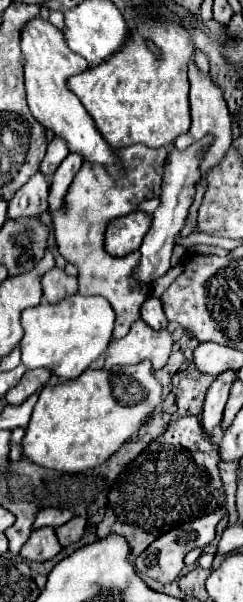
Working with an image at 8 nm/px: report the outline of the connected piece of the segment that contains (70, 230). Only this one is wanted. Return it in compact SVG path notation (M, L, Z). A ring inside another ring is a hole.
M134 144L128 148L116 148L114 154L122 162L124 174L112 176L106 170L106 166L84 162L84 166L80 168L80 174L76 174L76 178L72 180L64 196L64 206L50 212L50 216L52 216L54 236L56 236L60 254L78 268L80 294L82 296L98 294L98 296L104 296L112 304L116 312L114 336L122 338L128 334L132 322L140 318L140 306L150 296L151 285L140 286L138 282L132 282L132 268L136 266L136 262L139 262L140 252L137 250L121 258L110 256L104 250L104 232L112 220L126 216L128 212L134 212L140 202L152 198L154 194L160 196L164 162L168 158L168 150Z

